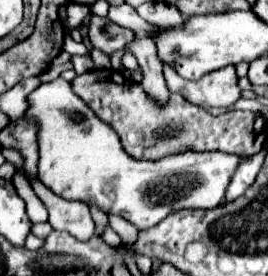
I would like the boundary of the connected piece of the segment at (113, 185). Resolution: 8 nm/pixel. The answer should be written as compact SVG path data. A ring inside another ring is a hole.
M55 79L51 83L41 83L29 97L29 111L27 115L35 115L41 129L39 129L39 181L47 185L55 195L65 197L65 199L77 199L83 203L97 203L97 207L105 213L117 213L131 221L137 229L147 229L157 225L163 217L167 217L175 209L213 209L217 207L223 197L225 189L231 181L231 175L235 173L237 163L241 157L221 153L221 151L211 151L211 153L197 153L197 151L185 151L177 155L163 157L159 161L141 161L133 159L123 151L121 139L111 129L111 125L99 121L95 111L79 99L71 83L65 79ZM69 111L81 111L85 113L85 119L81 123L73 123L69 119Z

